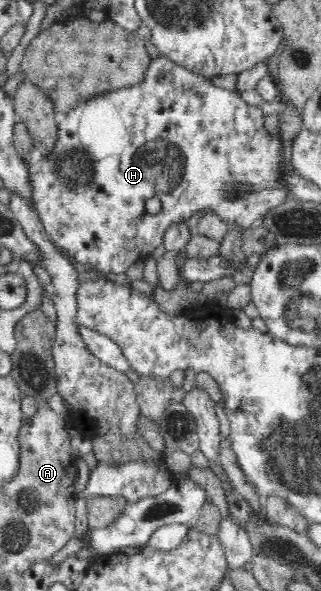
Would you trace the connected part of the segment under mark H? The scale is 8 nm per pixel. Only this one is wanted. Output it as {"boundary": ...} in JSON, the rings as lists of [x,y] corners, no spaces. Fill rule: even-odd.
{"boundary":[[[160,55],[157,59],[151,58],[140,82],[125,88],[108,89],[102,93],[91,94],[89,98],[83,99],[66,111],[65,119],[58,124],[58,141],[51,155],[41,157],[36,163],[29,165],[29,168],[31,168],[35,189],[33,203],[45,232],[51,235],[53,243],[79,267],[89,268],[102,275],[112,273],[117,276],[118,273],[125,272],[135,261],[151,255],[161,245],[165,231],[173,223],[183,222],[195,213],[216,215],[221,221],[239,227],[243,232],[260,224],[269,211],[274,211],[291,198],[285,175],[287,167],[291,166],[291,163],[287,163],[288,159],[281,137],[265,129],[265,116],[259,106],[247,103],[237,90],[230,91],[210,83],[207,78],[179,66],[165,55]]]}

